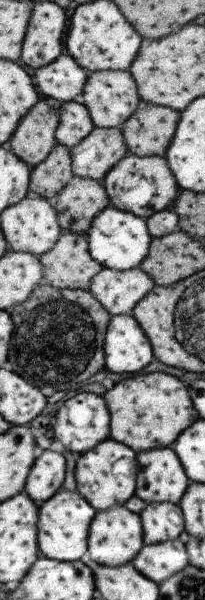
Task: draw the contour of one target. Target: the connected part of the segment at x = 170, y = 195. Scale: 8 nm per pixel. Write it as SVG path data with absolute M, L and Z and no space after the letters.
M128 152L105 173L99 183L106 193L109 205L145 220L152 213L171 208L179 190L173 176L164 156L136 156Z

